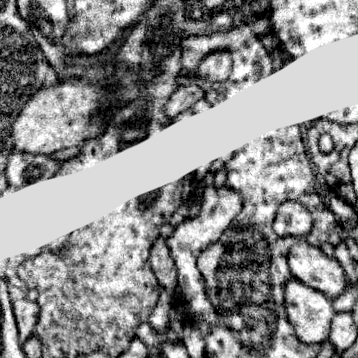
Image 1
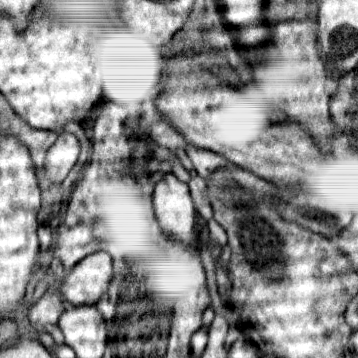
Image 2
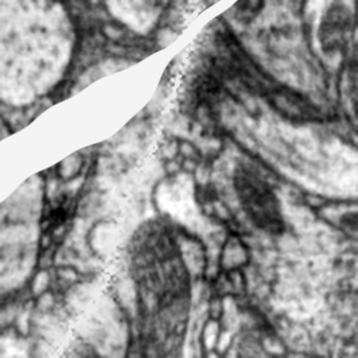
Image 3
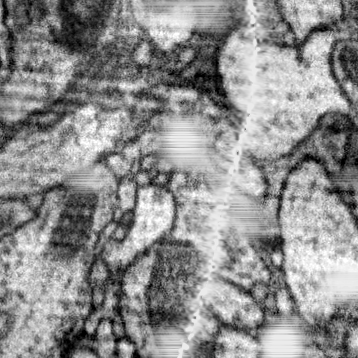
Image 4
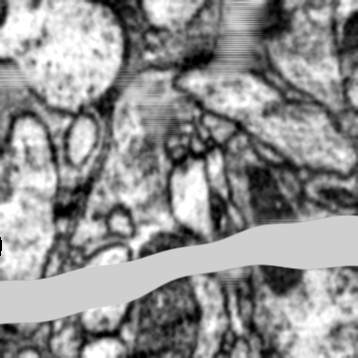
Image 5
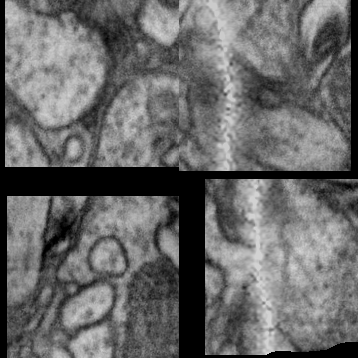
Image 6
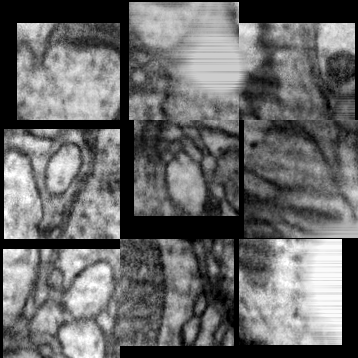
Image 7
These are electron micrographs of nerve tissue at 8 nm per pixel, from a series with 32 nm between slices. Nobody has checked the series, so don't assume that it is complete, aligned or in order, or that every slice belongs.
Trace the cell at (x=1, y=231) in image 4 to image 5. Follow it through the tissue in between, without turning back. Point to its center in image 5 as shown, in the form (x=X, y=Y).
(x=350, y=196)

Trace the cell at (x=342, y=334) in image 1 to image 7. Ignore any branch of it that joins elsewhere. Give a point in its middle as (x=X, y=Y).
(x=49, y=317)

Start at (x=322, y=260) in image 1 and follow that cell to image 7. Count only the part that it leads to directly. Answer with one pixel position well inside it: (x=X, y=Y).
(x=91, y=293)

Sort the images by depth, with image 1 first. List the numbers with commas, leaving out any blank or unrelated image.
1, 6, 3, 4, 5, 2, 7

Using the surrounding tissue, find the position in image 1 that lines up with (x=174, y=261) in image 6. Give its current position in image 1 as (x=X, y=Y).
(x=225, y=223)

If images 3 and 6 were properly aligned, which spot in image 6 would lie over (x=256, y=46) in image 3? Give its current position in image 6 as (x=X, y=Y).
(x=252, y=53)

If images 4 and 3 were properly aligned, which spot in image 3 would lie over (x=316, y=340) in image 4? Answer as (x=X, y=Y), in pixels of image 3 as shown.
(x=5, y=319)

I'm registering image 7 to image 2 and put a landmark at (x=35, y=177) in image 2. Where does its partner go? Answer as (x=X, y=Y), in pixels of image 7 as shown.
(x=37, y=186)

